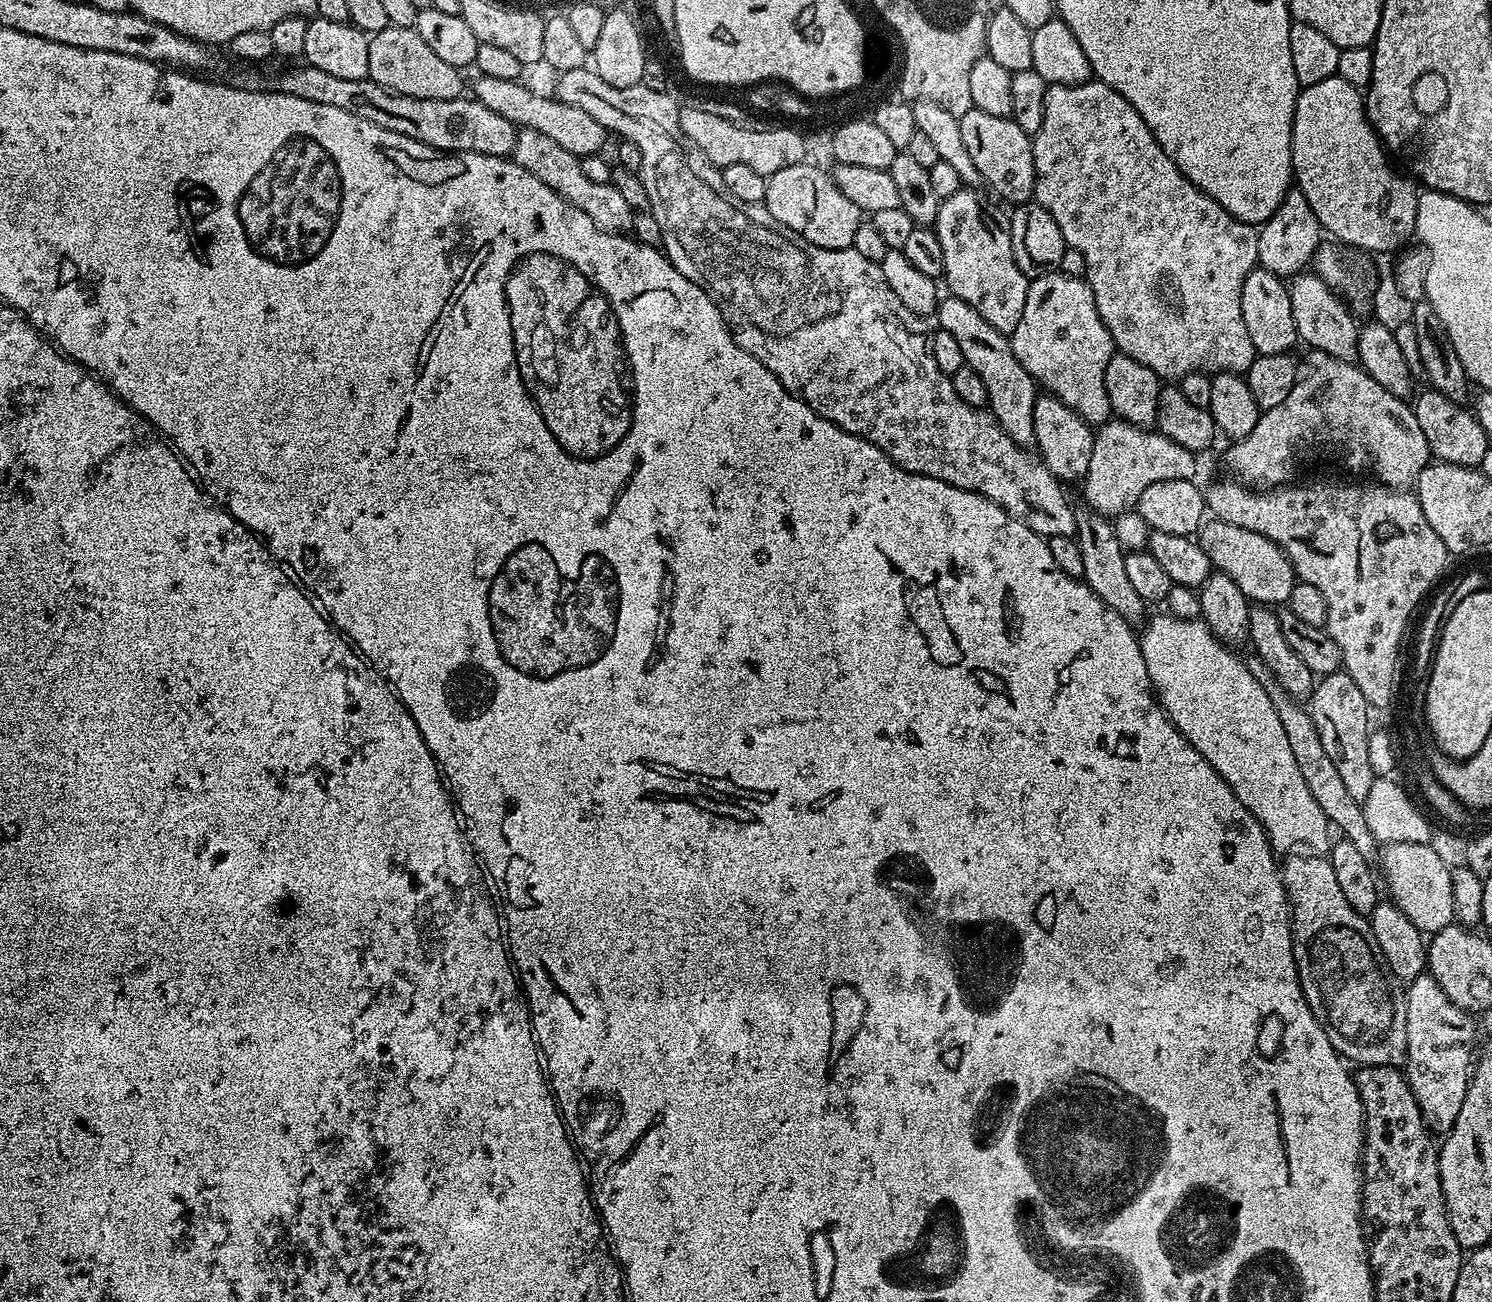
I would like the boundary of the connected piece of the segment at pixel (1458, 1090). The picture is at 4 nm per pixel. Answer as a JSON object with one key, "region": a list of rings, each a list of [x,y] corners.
{"region":[[[1430,974],[1423,975],[1406,984],[1406,1079],[1424,1123],[1433,1133],[1447,1134],[1462,1109],[1473,1074],[1476,1024],[1469,1009],[1450,1002],[1438,981]]]}

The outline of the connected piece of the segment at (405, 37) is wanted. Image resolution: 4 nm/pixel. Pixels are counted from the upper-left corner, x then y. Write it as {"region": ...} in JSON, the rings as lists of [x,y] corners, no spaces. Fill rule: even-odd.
{"region":[[[389,24],[382,31],[371,33],[368,53],[370,54],[368,79],[394,94],[419,100],[422,98],[453,100],[465,95],[465,73],[461,69],[450,66],[450,62],[445,62],[443,58],[438,58],[438,54],[430,50],[430,45],[422,39],[422,34],[418,34],[415,28]]]}

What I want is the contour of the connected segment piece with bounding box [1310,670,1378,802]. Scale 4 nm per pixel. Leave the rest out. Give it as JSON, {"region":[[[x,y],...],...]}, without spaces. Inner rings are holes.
{"region":[[[1341,670],[1319,677],[1310,693],[1311,700],[1312,721],[1320,729],[1322,739],[1331,745],[1328,749],[1330,762],[1334,762],[1335,768],[1338,769],[1346,791],[1356,800],[1364,801],[1370,794],[1370,786],[1378,778],[1370,766],[1370,750],[1368,749],[1370,705],[1366,694],[1358,690],[1358,682],[1354,682],[1354,678],[1350,678],[1348,672]]]}

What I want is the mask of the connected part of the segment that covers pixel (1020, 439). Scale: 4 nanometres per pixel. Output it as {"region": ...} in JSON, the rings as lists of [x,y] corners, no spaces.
{"region":[[[945,295],[937,304],[934,313],[939,331],[951,334],[962,350],[966,364],[981,376],[988,395],[988,408],[992,416],[1010,434],[1012,441],[1021,446],[1035,445],[1034,438],[1034,402],[1038,395],[1038,385],[1032,375],[1025,370],[1022,362],[1014,358],[1011,339],[1005,333],[994,330],[974,306],[966,306],[962,298]]]}

